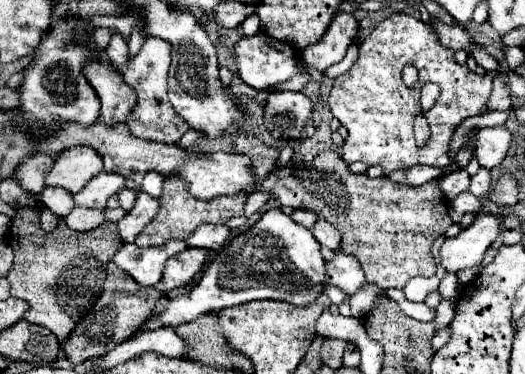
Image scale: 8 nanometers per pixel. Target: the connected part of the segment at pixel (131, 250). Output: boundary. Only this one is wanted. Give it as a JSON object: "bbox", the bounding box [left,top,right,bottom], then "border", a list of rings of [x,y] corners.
{"bbox":[113,240,189,286],"border":[[[169,240],[161,246],[151,248],[139,248],[137,244],[123,244],[121,250],[113,256],[113,262],[121,270],[131,274],[139,286],[155,286],[163,276],[165,262],[185,248],[189,248],[185,240]]]}

